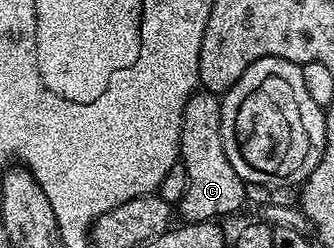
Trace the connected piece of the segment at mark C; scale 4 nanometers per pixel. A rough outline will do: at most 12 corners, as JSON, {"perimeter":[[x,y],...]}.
{"perimeter":[[221,98],[186,103],[179,164],[190,183],[185,222],[246,205],[245,181],[222,143]]}

